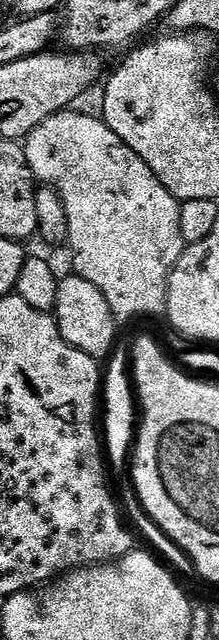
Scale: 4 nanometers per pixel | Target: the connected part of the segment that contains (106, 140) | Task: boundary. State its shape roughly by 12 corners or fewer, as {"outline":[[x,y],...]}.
{"outline":[[100,117],[24,139],[72,269],[118,319],[164,315],[181,203]]}

